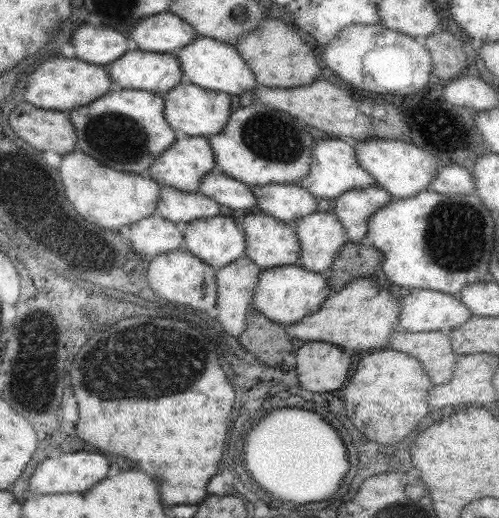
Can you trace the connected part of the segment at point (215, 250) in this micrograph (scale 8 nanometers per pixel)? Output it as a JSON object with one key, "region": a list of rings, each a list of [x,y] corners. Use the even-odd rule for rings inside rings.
{"region":[[[210,216],[208,218],[194,219],[181,225],[183,233],[183,251],[191,253],[211,268],[224,267],[246,253],[246,239],[244,231],[230,216]]]}

